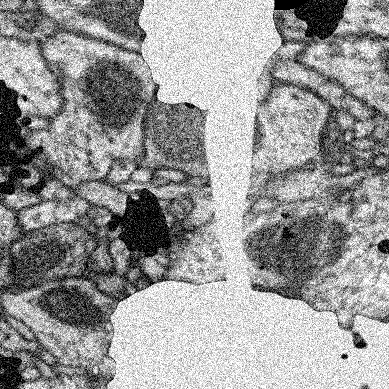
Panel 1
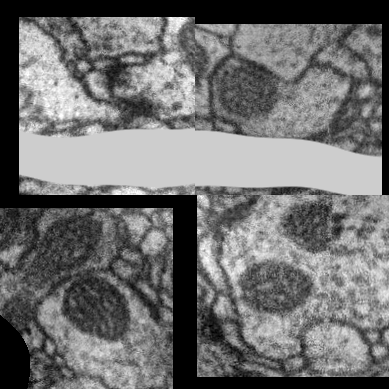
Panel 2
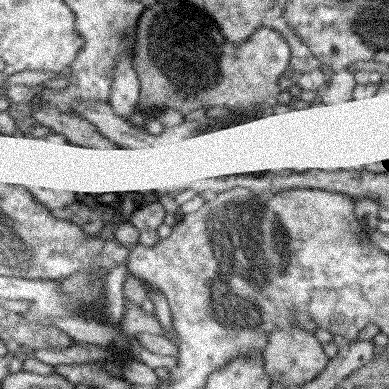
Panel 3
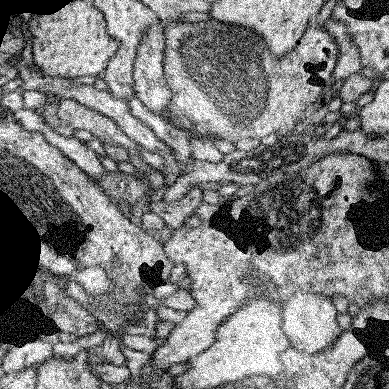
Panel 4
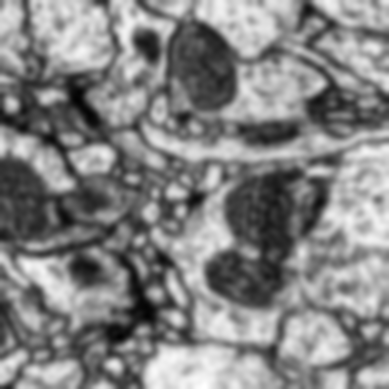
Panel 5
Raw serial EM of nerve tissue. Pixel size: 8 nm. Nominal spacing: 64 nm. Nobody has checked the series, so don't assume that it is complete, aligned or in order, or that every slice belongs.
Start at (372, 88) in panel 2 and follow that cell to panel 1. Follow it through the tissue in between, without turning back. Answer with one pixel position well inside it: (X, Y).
(345, 120)

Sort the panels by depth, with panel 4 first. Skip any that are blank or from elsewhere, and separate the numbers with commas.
4, 3, 5, 1, 2

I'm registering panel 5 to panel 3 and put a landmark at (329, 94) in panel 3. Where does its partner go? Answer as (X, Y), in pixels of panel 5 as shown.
(387, 113)

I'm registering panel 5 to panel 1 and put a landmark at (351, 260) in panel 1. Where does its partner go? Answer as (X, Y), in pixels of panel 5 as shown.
(327, 225)

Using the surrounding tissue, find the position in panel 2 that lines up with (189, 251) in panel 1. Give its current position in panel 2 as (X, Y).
(239, 229)

